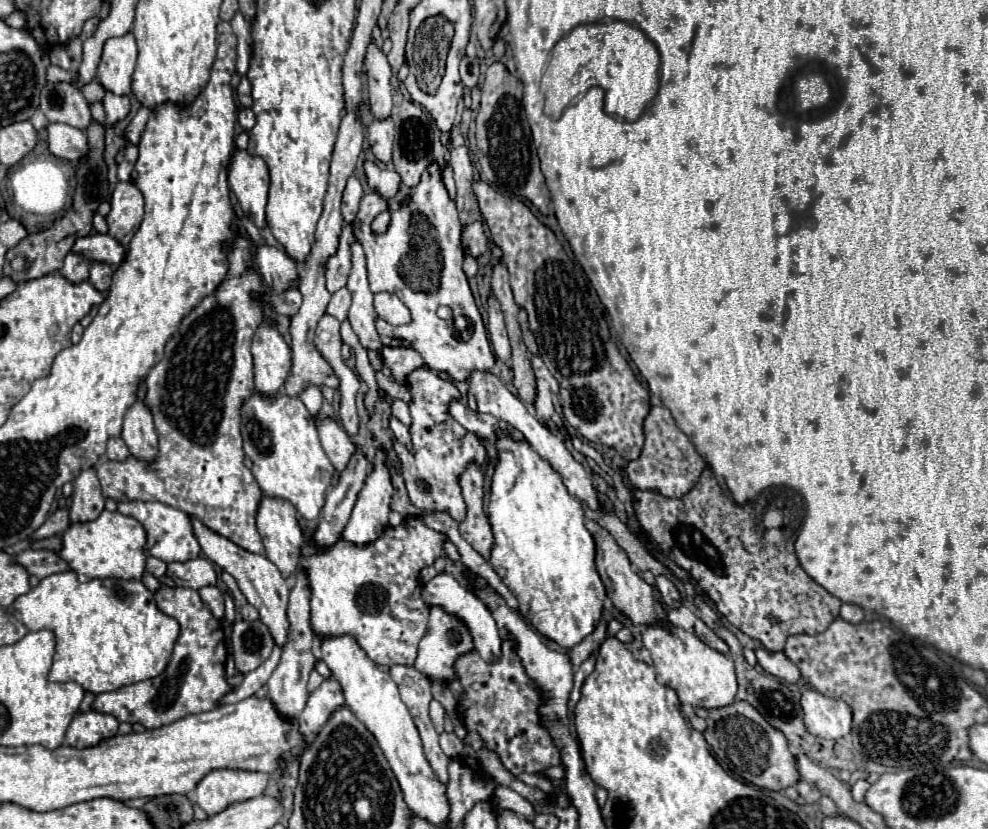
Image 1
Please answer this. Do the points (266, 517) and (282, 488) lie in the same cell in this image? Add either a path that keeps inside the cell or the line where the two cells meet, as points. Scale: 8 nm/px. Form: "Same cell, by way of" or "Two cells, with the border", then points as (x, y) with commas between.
Two cells, with the border (264, 496), (284, 499), (284, 502), (291, 503), (302, 521)

